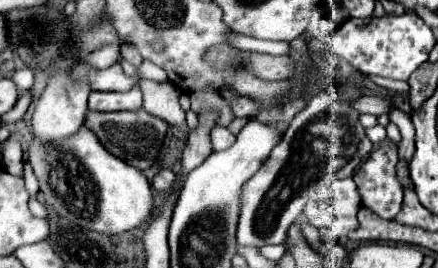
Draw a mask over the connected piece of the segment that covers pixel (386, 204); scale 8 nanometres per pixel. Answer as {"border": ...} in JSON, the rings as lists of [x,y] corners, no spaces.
{"border":[[[382,143],[354,173],[362,204],[384,219],[394,219],[402,205],[402,185],[396,177],[396,165],[398,147]]]}

